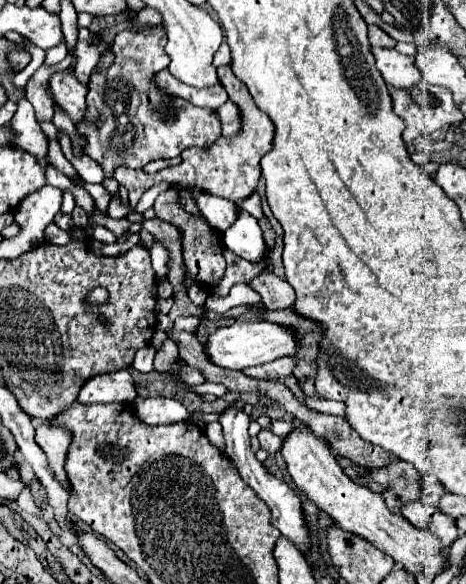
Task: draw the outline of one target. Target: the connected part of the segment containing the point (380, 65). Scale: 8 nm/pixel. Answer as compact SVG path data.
M373 48L371 52L377 60L375 62L377 70L381 72L389 86L411 88L419 82L421 72L413 56L405 56L401 52L395 52L393 48Z

